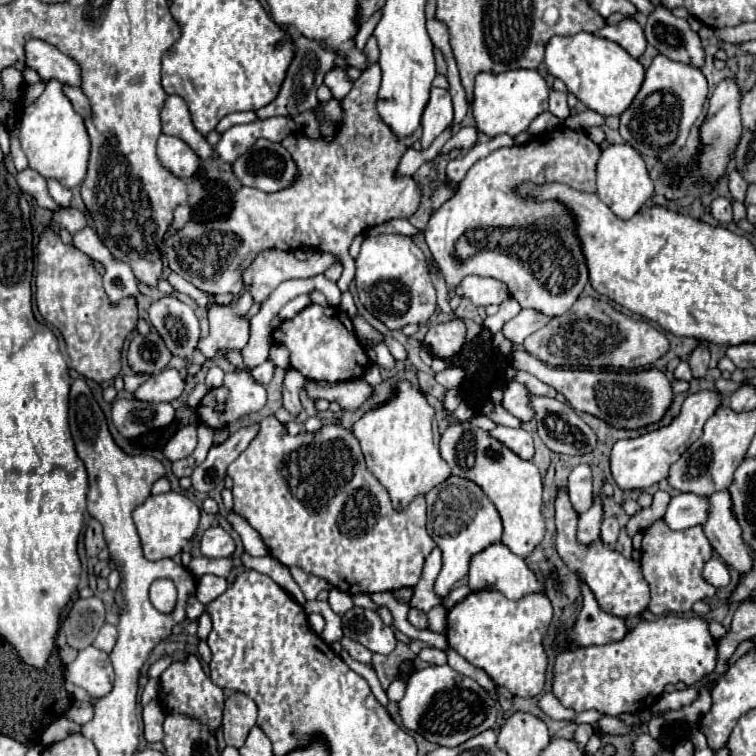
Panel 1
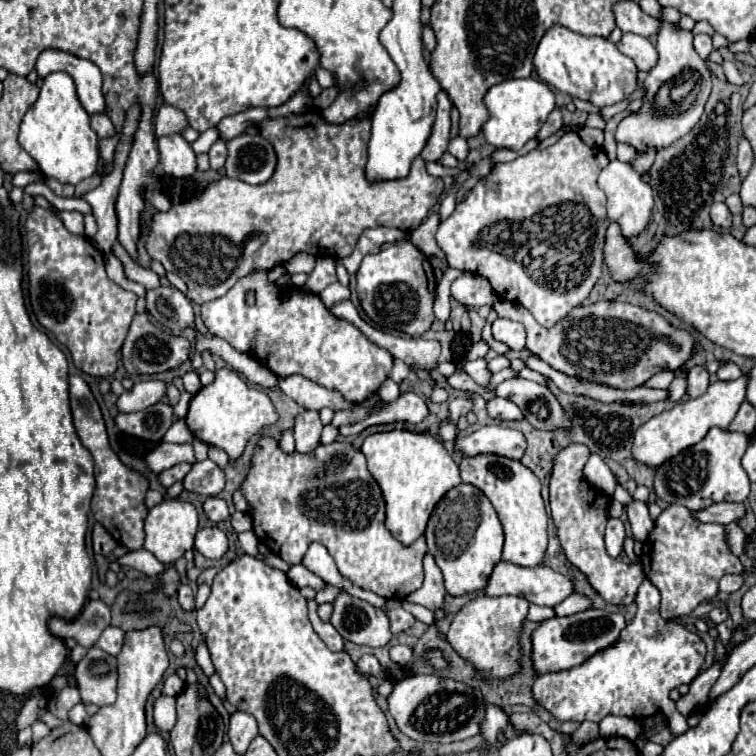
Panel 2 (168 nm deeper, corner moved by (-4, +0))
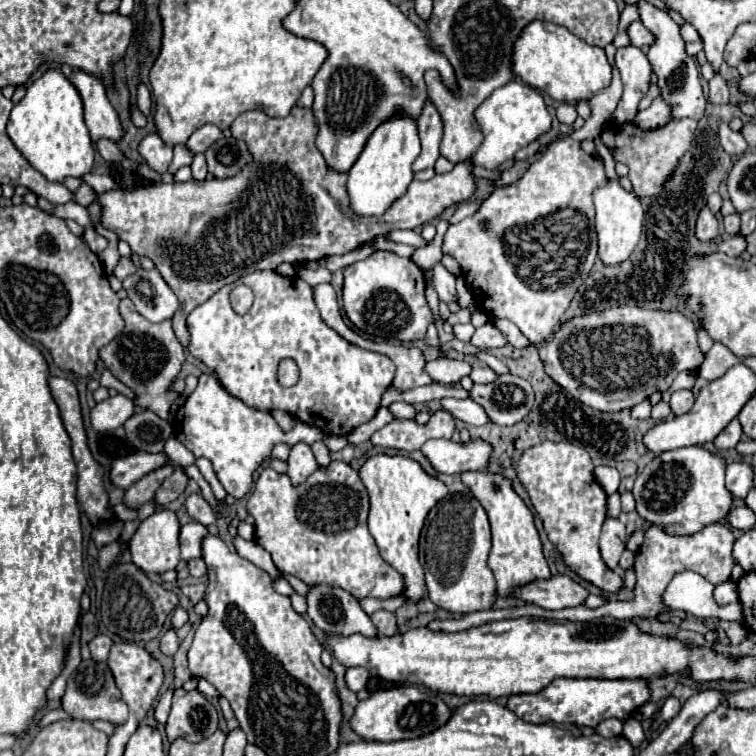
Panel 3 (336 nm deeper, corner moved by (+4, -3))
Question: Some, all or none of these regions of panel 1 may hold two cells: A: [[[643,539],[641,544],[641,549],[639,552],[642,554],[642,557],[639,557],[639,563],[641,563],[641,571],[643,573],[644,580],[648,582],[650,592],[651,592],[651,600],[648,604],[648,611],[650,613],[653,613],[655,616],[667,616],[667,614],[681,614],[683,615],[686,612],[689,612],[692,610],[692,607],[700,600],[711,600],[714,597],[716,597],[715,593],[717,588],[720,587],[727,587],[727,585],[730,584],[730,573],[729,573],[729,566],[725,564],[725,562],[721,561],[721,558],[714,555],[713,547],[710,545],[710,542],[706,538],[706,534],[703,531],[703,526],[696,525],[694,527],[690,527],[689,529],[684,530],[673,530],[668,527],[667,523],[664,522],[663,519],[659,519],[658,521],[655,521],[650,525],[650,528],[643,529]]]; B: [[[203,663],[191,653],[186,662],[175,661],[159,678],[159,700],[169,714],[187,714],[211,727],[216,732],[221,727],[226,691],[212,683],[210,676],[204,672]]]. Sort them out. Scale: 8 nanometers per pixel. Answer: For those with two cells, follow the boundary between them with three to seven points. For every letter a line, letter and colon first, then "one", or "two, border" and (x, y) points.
A: two, border (714, 555), (703, 565), (702, 575), (716, 588)
B: one

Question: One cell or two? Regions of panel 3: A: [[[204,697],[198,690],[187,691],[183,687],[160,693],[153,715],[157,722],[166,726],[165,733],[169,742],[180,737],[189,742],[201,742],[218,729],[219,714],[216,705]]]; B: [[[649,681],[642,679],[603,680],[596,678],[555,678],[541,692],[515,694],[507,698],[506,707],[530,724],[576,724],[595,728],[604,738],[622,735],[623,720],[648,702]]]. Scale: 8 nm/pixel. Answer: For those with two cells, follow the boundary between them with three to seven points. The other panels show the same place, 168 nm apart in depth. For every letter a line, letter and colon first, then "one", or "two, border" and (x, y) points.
A: two, border (173, 691), (170, 708), (165, 725)
B: two, border (622, 721), (618, 717), (608, 717), (596, 728)

